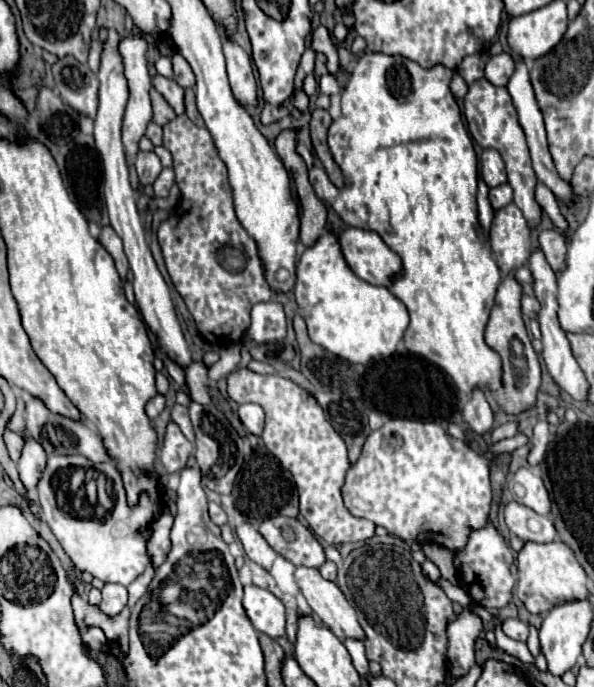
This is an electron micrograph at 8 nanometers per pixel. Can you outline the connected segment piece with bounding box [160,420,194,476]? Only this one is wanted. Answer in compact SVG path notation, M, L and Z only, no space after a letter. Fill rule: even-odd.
M170 420L166 426L166 436L160 452L162 452L162 464L166 472L170 472L172 476L178 476L180 470L186 466L188 456L194 452L194 444L188 442L186 436L180 432L178 424Z

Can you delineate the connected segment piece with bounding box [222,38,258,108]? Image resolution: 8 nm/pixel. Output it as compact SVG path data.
M222 38L224 44L224 56L228 64L228 78L234 92L234 98L240 106L256 106L258 94L256 94L256 80L252 72L252 62L248 54L230 38Z

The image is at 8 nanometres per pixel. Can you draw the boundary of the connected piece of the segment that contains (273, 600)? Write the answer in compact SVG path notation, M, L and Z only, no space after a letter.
M244 586L244 606L258 632L270 638L284 636L284 604L272 592L258 586Z

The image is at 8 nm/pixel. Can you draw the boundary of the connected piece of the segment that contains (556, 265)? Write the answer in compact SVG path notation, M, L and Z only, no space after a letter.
M540 230L538 244L554 272L560 272L566 266L566 242L558 230Z

